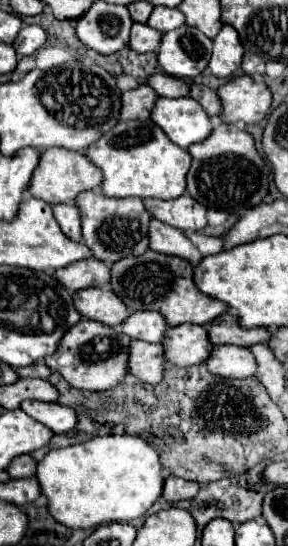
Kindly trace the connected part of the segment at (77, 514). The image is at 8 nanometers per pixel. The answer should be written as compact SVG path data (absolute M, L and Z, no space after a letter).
M119 434L91 438L71 448L51 450L37 464L37 480L43 494L49 498L49 512L55 520L63 522L69 528L95 528L99 524L131 522L143 516L163 494L165 468L159 460L159 452L155 452L155 448L147 444L147 440L133 434Z

